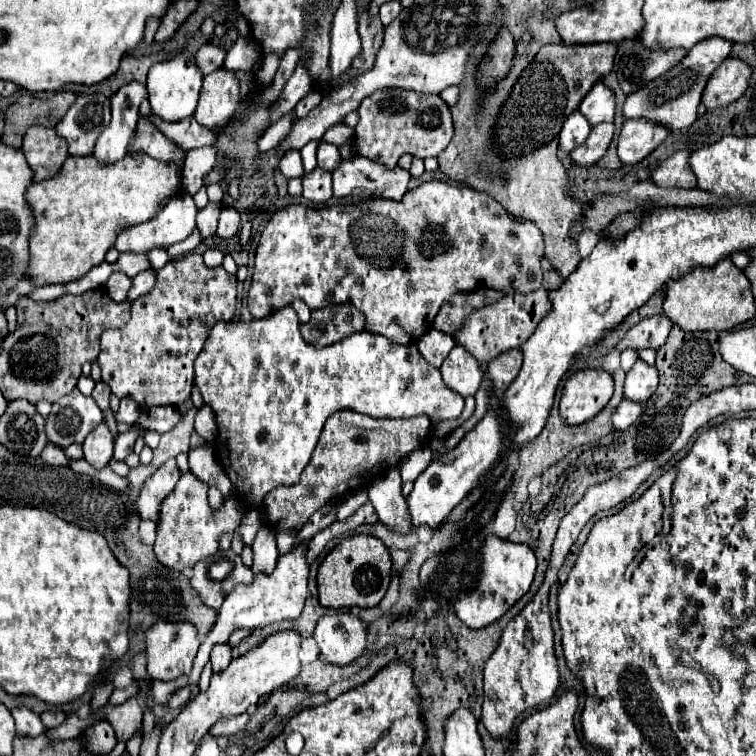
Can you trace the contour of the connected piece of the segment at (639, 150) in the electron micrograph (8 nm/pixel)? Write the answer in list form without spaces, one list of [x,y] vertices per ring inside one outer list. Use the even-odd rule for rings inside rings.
[[[630,118],[630,122],[624,122],[618,138],[618,156],[622,164],[644,160],[670,132],[672,130],[666,130],[666,126],[654,126],[654,122],[646,122],[644,118]]]

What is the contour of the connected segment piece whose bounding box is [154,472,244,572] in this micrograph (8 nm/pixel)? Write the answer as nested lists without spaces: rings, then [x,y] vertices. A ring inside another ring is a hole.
[[[186,472],[178,480],[172,494],[168,494],[166,500],[162,502],[160,516],[156,522],[158,526],[156,542],[154,542],[156,558],[164,566],[180,572],[186,568],[194,568],[196,562],[218,552],[220,536],[224,532],[234,532],[242,516],[244,516],[244,508],[236,500],[226,500],[226,504],[222,504],[218,510],[212,510],[208,502],[208,484],[196,478],[192,472]]]

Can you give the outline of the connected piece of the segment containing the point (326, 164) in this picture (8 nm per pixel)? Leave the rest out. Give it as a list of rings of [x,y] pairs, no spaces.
[[[320,142],[318,152],[316,152],[316,160],[318,160],[318,168],[334,172],[338,168],[338,162],[342,162],[342,156],[340,156],[338,146],[328,144],[328,142]]]

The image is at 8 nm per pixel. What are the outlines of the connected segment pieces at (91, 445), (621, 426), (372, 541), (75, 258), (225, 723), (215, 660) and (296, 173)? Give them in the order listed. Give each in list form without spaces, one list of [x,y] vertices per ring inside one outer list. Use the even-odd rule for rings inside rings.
[[[106,424],[94,428],[84,444],[82,444],[82,450],[84,450],[84,460],[94,466],[96,470],[102,470],[108,466],[110,458],[112,458],[112,450],[114,450],[114,436],[112,432],[108,430]]]
[[[624,398],[620,402],[620,406],[616,408],[616,412],[612,414],[612,424],[616,430],[626,430],[630,424],[636,422],[636,418],[642,414],[644,404],[638,402],[630,402],[628,398]]]
[[[354,534],[344,538],[318,568],[318,600],[324,608],[372,608],[376,606],[390,584],[392,558],[380,538],[368,534]]]
[[[146,152],[128,154],[110,166],[102,166],[92,154],[82,158],[68,156],[62,164],[62,170],[54,178],[34,182],[26,190],[26,200],[30,202],[36,216],[36,232],[30,238],[28,276],[32,276],[38,286],[50,282],[68,282],[84,276],[92,266],[104,262],[106,252],[114,246],[114,238],[118,238],[122,230],[150,222],[170,198],[182,194],[182,178],[184,168],[178,168],[176,162],[166,164],[162,160],[150,158]]]
[[[240,714],[236,718],[226,718],[226,720],[220,720],[216,722],[212,728],[210,728],[210,736],[218,738],[218,736],[232,736],[232,734],[238,734],[246,728],[248,724],[248,714]]]
[[[216,644],[216,646],[212,648],[210,664],[212,664],[212,672],[214,672],[214,674],[226,670],[226,666],[230,664],[230,646],[228,646],[228,644]]]
[[[298,150],[286,152],[280,160],[280,170],[286,178],[300,178],[300,176],[303,176],[304,169],[300,152]]]

